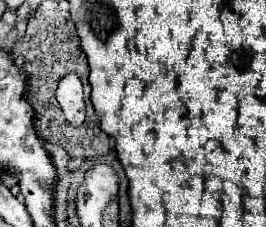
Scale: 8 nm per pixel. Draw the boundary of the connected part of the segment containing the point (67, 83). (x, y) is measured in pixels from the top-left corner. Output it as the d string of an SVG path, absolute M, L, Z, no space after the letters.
M69 73L61 79L57 87L57 101L65 113L65 119L79 127L85 119L85 101L83 101L83 85L75 73Z

